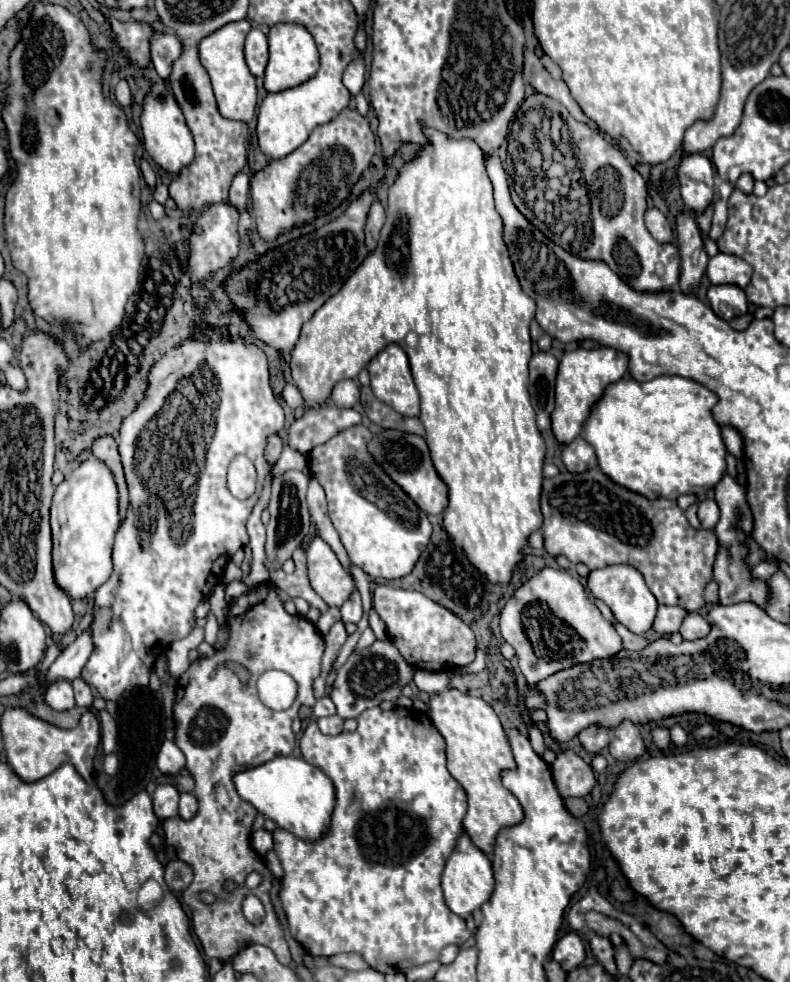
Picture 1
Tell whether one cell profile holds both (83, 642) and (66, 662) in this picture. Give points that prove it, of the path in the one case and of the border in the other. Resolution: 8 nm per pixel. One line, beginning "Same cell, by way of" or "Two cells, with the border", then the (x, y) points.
Same cell, by way of (79, 658)

